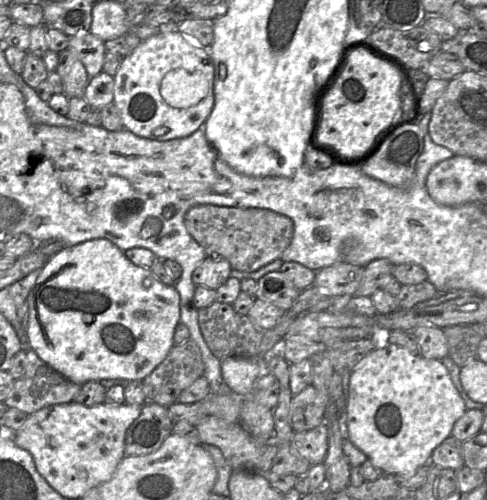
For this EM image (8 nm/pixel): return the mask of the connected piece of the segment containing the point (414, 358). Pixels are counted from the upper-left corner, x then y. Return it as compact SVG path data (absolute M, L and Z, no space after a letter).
M386 340L380 343L376 349L351 371L347 404L347 438L366 454L374 466L381 469L384 473L413 476L420 467L430 462L434 449L451 435L455 422L460 419L466 411L465 401L461 397L449 371L441 360L425 358L421 354L413 354L408 349L389 343L388 340Z

